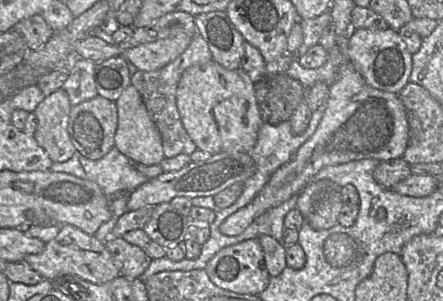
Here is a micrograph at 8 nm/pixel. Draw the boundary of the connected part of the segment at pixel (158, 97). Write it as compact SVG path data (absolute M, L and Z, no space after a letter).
M196 33L184 52L163 68L155 71L137 70L131 75L131 85L140 93L147 112L160 133L163 154L166 159L179 154L190 155L197 150L181 123L176 105L176 89L181 75L187 68L205 64L210 60L212 60L212 55L207 43Z

